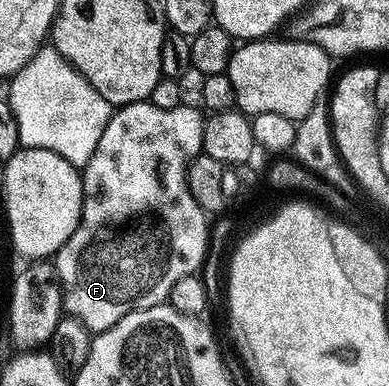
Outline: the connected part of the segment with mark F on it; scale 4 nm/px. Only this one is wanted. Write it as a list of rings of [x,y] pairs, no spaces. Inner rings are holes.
[[[149,100],[146,102],[134,102],[128,106],[120,106],[112,113],[109,124],[105,124],[105,132],[101,132],[101,141],[97,143],[97,149],[93,156],[89,156],[89,164],[82,167],[83,175],[83,215],[69,240],[54,255],[53,265],[59,283],[59,289],[63,291],[63,309],[70,317],[80,321],[90,332],[108,330],[117,320],[121,320],[129,312],[144,310],[150,306],[164,305],[171,297],[173,284],[181,280],[181,276],[199,274],[203,268],[203,262],[207,259],[207,243],[209,241],[209,229],[207,222],[209,215],[200,208],[197,200],[193,200],[193,192],[189,192],[187,183],[187,166],[201,153],[203,149],[203,123],[205,114],[202,109],[181,104],[177,108],[157,108]]]

